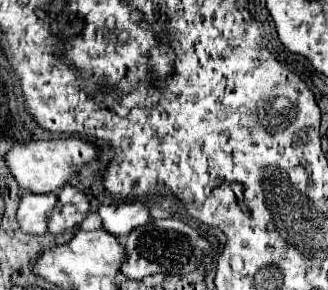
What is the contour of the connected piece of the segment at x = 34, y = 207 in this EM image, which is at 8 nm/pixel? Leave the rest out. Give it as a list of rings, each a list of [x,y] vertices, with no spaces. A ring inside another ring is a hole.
[[[25,191],[19,203],[19,211],[17,211],[21,229],[25,233],[35,233],[35,235],[47,233],[47,217],[51,209],[55,207],[55,201],[57,201],[57,195],[53,193],[39,195],[39,193]]]

